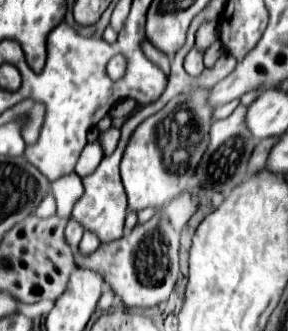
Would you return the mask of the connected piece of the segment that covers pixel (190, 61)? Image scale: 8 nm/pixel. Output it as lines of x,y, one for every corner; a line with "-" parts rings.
193,46
187,56
185,56
185,70
191,76
199,76
203,72
203,50
199,50
197,46

